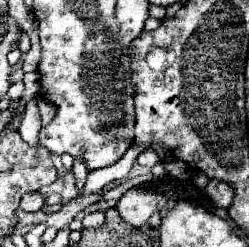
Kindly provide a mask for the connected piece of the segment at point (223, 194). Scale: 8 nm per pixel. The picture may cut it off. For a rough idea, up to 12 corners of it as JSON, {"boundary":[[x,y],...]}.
{"boundary":[[219,180],[205,186],[215,206],[227,208],[233,200],[231,186]]}

